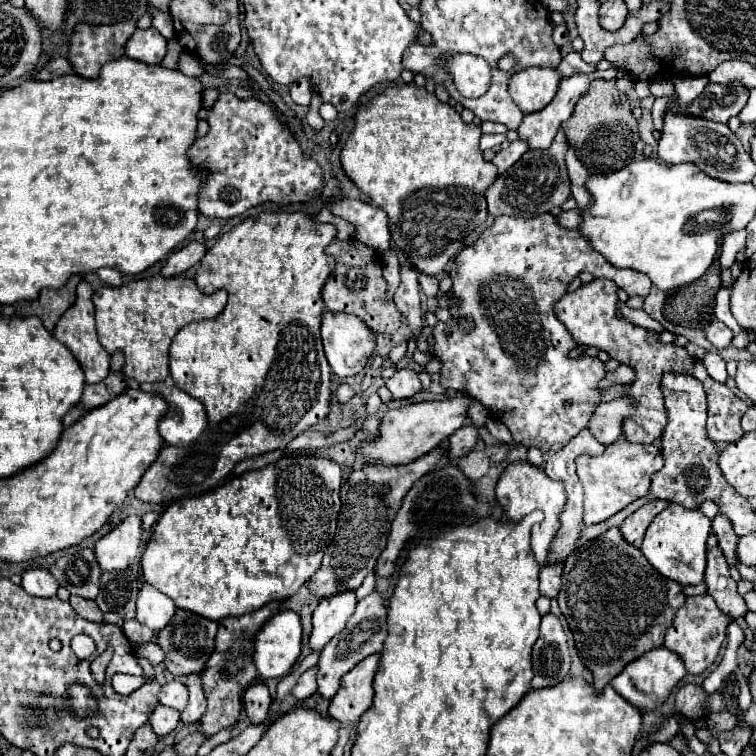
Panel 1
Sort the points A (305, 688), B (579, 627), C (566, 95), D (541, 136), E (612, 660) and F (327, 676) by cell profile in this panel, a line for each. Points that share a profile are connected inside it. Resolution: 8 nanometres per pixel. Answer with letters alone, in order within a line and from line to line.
A
B E
C D
F

